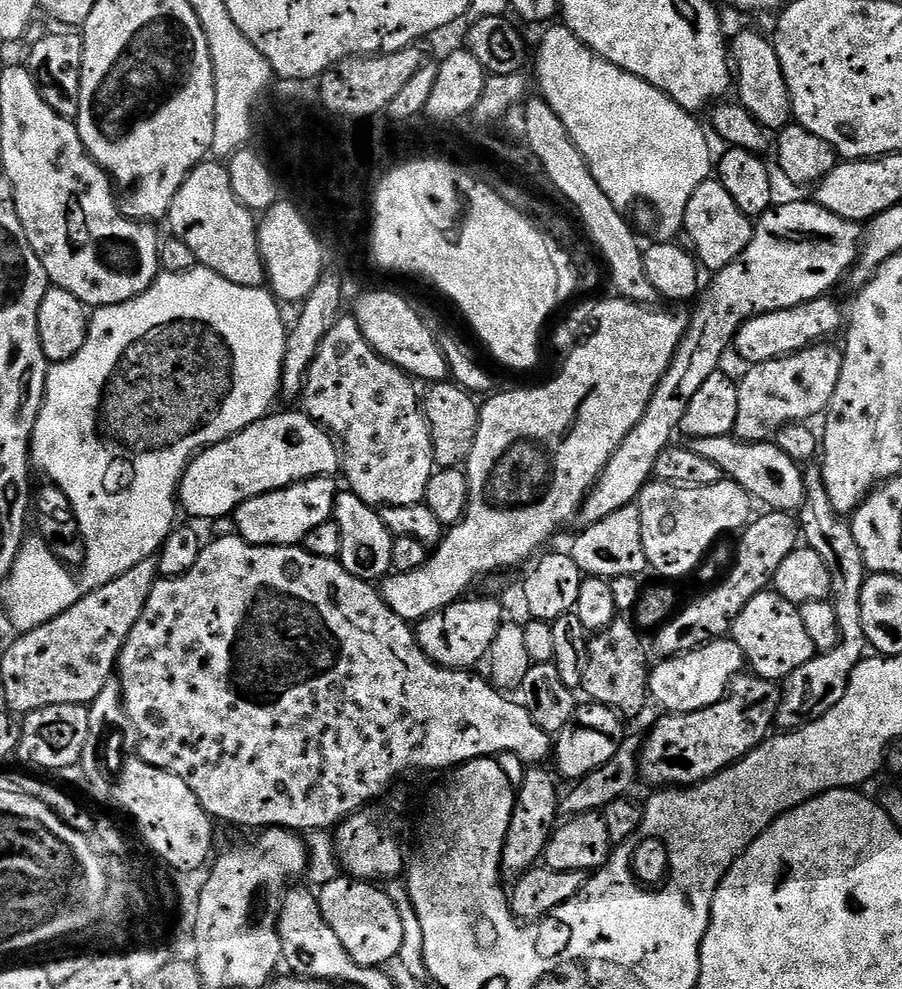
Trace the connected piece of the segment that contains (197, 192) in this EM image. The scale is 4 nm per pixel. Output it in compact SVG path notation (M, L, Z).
M205 162L199 164L188 173L186 182L174 194L174 202L170 206L166 217L166 224L169 224L171 235L177 236L190 250L194 250L194 258L197 265L203 266L216 272L222 278L234 282L238 286L247 288L263 288L266 284L266 273L264 271L264 259L260 256L260 243L256 237L258 231L258 220L253 213L238 202L234 194L234 186L230 186L230 174L227 167L220 162Z

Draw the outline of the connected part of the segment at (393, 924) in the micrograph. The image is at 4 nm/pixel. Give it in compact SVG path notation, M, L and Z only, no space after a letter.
M341 874L336 877L334 882L330 882L324 888L319 889L318 899L320 909L334 934L338 934L338 942L346 946L346 954L358 962L358 966L363 968L379 968L388 966L388 963L395 961L402 950L402 918L398 918L398 910L394 902L388 897L387 891L383 887L377 886L372 882L362 880L353 880L347 874Z

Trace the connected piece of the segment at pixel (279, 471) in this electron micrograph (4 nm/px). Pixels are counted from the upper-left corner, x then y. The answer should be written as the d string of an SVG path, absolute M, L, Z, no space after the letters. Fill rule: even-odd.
M279 412L263 416L258 422L243 428L235 436L205 448L192 460L178 489L178 504L192 516L211 522L223 516L232 516L236 507L250 498L258 498L279 488L289 488L315 476L335 477L342 468L342 452L337 441L316 420L303 412Z

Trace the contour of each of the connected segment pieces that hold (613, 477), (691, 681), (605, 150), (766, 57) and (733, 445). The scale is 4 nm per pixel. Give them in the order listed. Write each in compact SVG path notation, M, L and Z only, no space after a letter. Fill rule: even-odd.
M792 200L789 204L777 203L775 206L762 213L755 221L750 238L750 246L730 266L726 266L720 272L711 277L712 285L703 293L699 301L700 306L696 313L691 313L690 323L687 331L684 332L680 346L666 374L660 379L659 386L654 390L650 402L646 406L646 414L630 430L630 434L622 442L622 446L616 448L616 453L612 456L604 473L596 481L592 491L589 492L584 505L578 513L578 520L581 525L587 526L594 522L602 522L602 518L607 518L614 514L614 510L622 510L622 506L633 503L639 497L640 492L653 479L652 471L654 462L658 462L658 454L666 450L673 443L672 435L677 435L682 414L686 414L686 406L690 406L690 398L694 398L695 392L721 367L720 359L724 356L724 351L733 347L736 335L740 327L750 318L758 314L766 314L774 310L786 310L798 306L802 302L816 300L820 296L828 296L831 288L840 279L847 277L851 273L856 257L860 255L862 247L862 228L857 221L843 220L838 218L830 210L826 210L822 205L808 200Z
M730 638L712 640L709 644L704 644L701 648L690 650L681 656L669 656L659 661L660 665L653 667L648 674L648 695L653 705L657 704L664 714L677 712L678 714L690 714L703 708L714 706L726 695L728 687L732 684L732 679L741 675L745 671L746 661L742 654L742 646Z
M551 28L541 38L540 49L534 52L536 76L540 79L539 95L554 110L554 114L558 114L562 126L566 126L598 186L602 186L606 198L610 198L616 208L628 210L637 202L647 202L658 221L658 228L660 224L660 232L664 235L661 237L676 238L676 235L681 235L690 194L694 194L700 183L709 179L714 172L712 148L696 121L699 119L693 113L682 110L682 106L662 94L662 90L650 86L650 82L591 52L569 28Z
M740 32L731 37L730 60L734 65L734 88L740 91L738 100L745 110L766 130L779 130L788 125L793 119L792 99L778 62L775 43L756 32Z
M733 434L722 438L698 438L691 441L690 447L694 454L718 466L721 477L742 486L742 490L746 490L753 501L760 503L761 500L765 509L799 513L804 501L804 473L801 465L795 464L790 454L782 454L775 442L751 444Z

